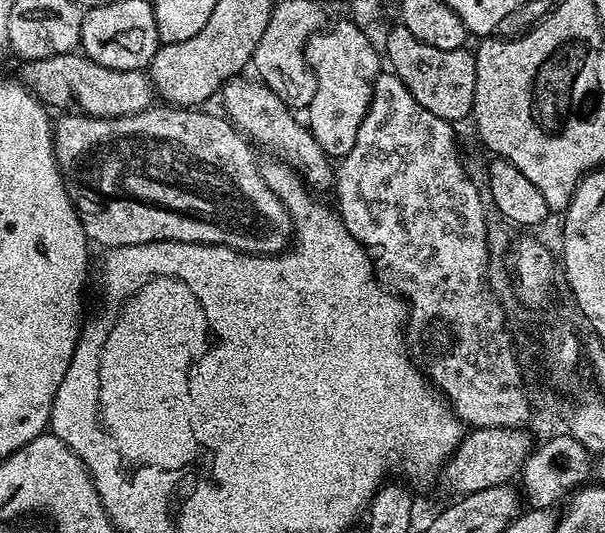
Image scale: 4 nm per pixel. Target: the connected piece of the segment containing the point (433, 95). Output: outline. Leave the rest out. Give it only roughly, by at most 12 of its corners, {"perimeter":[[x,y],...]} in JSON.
{"perimeter":[[401,23],[382,51],[424,109],[473,112],[473,53],[433,48]]}

